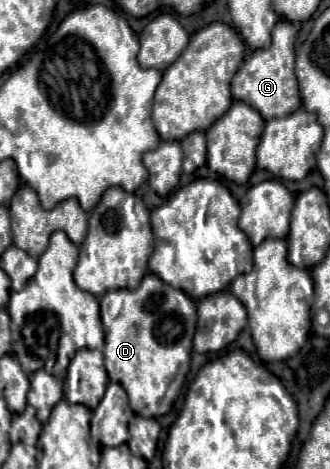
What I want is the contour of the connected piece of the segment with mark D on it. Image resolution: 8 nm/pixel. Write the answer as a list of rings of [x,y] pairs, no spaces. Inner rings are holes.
[[[147,274],[135,290],[111,290],[101,300],[101,320],[105,324],[105,368],[111,382],[125,388],[131,410],[145,418],[157,418],[171,410],[191,364],[191,336],[195,334],[195,304],[183,292],[165,284],[157,274]]]

